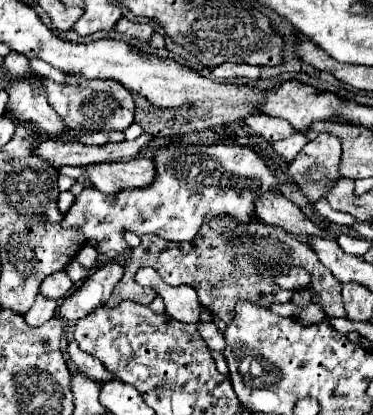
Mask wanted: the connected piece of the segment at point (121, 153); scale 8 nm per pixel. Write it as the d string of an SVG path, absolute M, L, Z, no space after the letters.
M142 134L134 142L106 144L106 146L86 146L76 140L46 140L34 148L34 156L38 156L40 160L48 162L54 168L60 168L64 164L88 166L114 160L132 160L152 140L154 138L150 134Z

